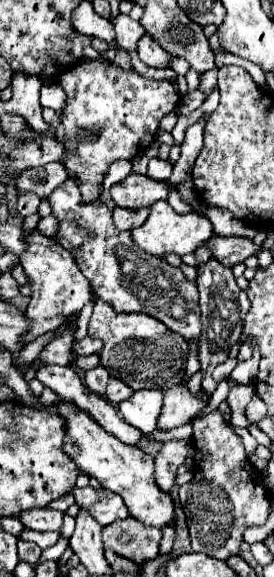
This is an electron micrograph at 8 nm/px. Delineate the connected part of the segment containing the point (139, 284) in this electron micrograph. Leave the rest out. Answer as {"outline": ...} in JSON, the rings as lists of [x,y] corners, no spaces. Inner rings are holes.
{"outline":[[[68,177],[50,193],[48,201],[52,215],[60,223],[56,241],[74,255],[78,267],[90,279],[94,293],[100,299],[110,303],[116,313],[146,313],[186,339],[200,337],[198,289],[178,267],[168,265],[162,257],[154,259],[136,247],[130,231],[118,231],[114,227],[110,209],[100,199],[94,199],[94,203],[82,203],[76,179]]]}

